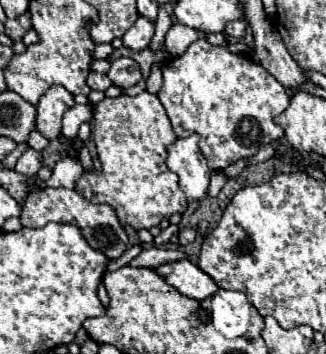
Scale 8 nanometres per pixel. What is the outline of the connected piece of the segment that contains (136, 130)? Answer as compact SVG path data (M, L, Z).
M142 91L134 97L106 97L94 113L94 143L102 171L84 173L76 191L92 203L108 203L116 209L124 225L150 229L172 213L186 209L186 197L178 185L178 177L166 167L166 149L176 141L170 119L156 95Z

